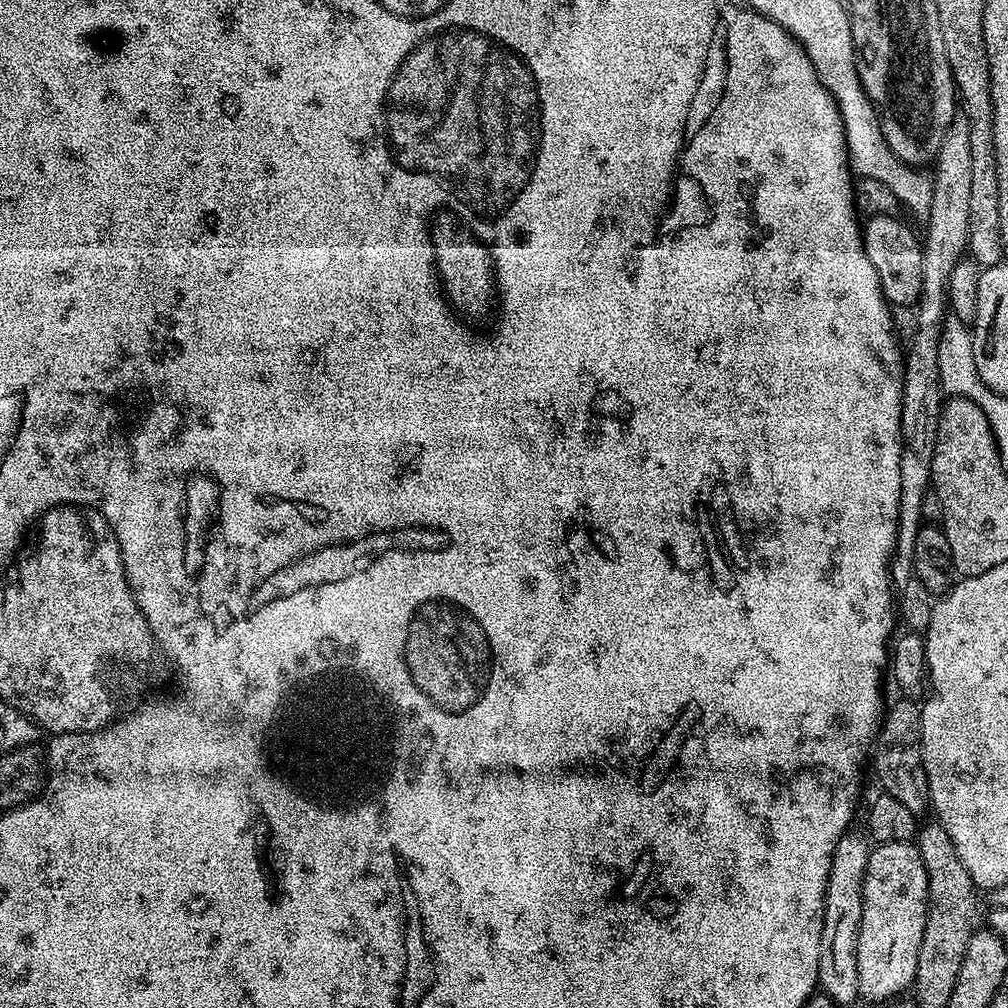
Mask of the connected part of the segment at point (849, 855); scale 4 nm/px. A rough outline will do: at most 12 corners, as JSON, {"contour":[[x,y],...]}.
{"contour":[[852,830],[832,855],[818,988],[860,996],[856,943],[869,841]]}

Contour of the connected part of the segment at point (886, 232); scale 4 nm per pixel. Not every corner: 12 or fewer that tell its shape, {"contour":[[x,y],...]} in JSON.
{"contour":[[896,216],[863,225],[863,247],[889,305],[915,305],[921,241]]}

